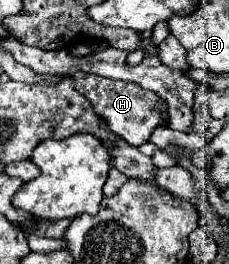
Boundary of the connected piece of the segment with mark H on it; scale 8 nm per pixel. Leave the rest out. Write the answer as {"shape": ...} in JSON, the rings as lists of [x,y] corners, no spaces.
{"shape":[[[82,71],[74,73],[72,79],[74,79],[74,87],[78,89],[78,93],[84,95],[92,103],[94,113],[106,119],[110,131],[114,131],[120,139],[128,141],[134,147],[140,147],[142,143],[146,143],[152,131],[162,121],[162,109],[166,109],[166,101],[158,97],[156,93],[142,89],[136,83],[114,81],[114,79],[106,79],[98,75],[86,75]]]}

